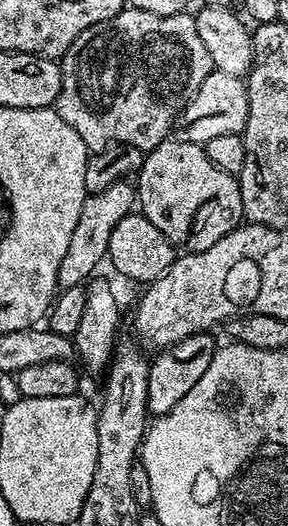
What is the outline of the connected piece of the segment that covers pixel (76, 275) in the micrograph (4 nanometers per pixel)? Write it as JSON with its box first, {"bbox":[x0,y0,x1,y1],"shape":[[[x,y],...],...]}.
{"bbox":[58,179,137,289],"shape":[[[128,179],[115,182],[115,186],[102,192],[91,192],[86,195],[83,210],[79,210],[79,222],[75,222],[71,243],[67,245],[67,254],[63,254],[63,262],[59,266],[58,289],[84,285],[96,273],[93,271],[100,266],[101,260],[103,264],[106,259],[111,242],[111,230],[115,230],[121,219],[134,211],[136,204],[137,189]]]}

